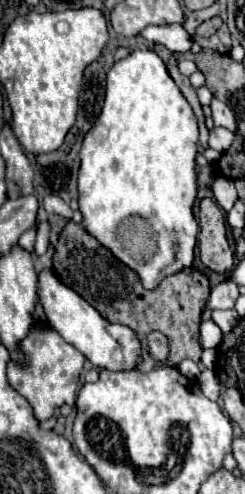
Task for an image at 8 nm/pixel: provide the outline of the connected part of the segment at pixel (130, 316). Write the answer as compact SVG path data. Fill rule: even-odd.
M68 222L60 234L60 240L56 244L54 252L54 272L58 278L74 288L82 298L86 298L108 322L112 324L124 324L132 328L140 340L142 352L140 352L140 364L134 368L138 372L150 372L156 368L156 362L148 354L146 346L146 334L152 330L158 330L168 336L170 340L170 364L178 366L184 358L190 358L194 362L202 356L202 346L198 342L198 330L200 330L200 314L206 308L208 296L210 296L210 284L206 276L200 276L194 268L186 268L174 276L166 276L158 288L144 290L138 276L118 262L110 250L100 246L96 238L92 238L82 224Z

